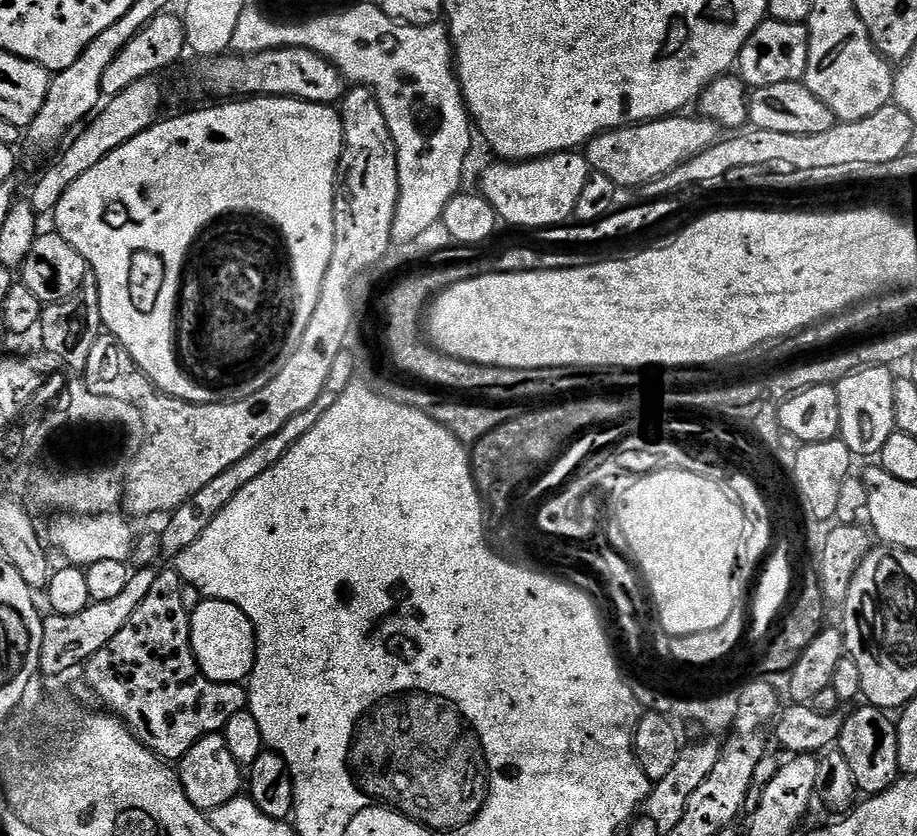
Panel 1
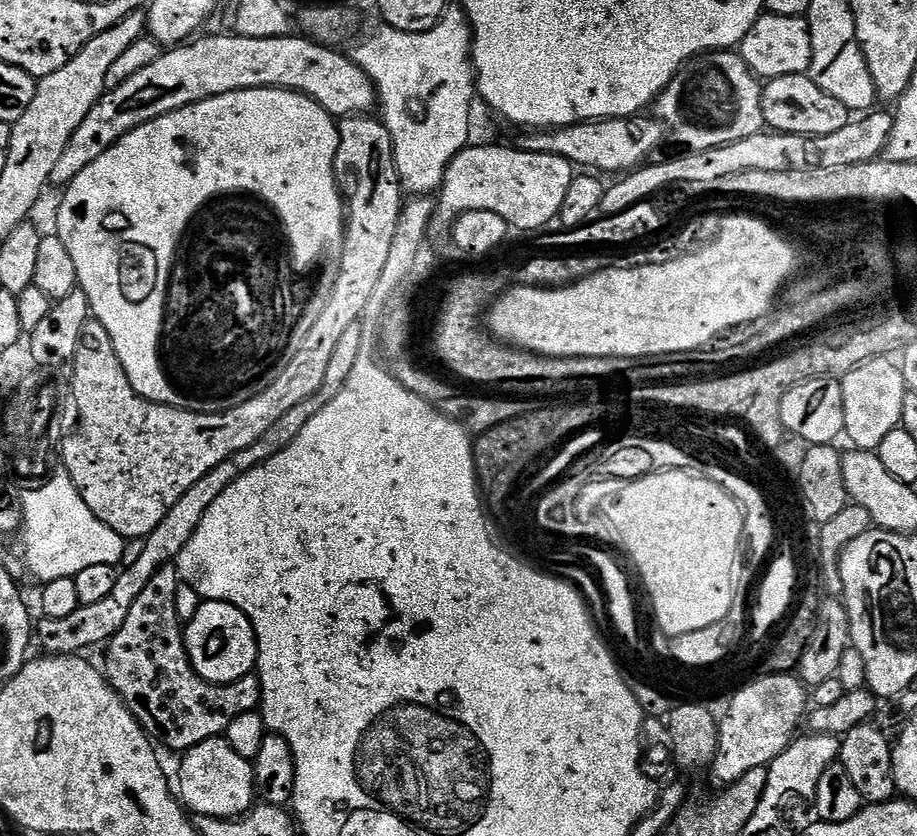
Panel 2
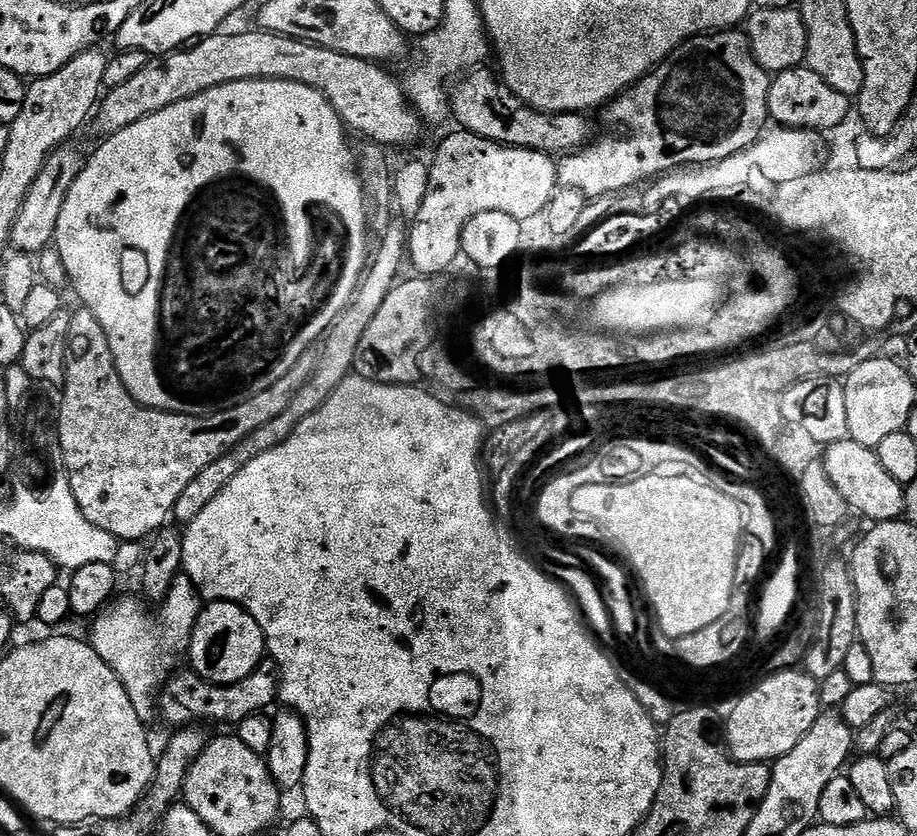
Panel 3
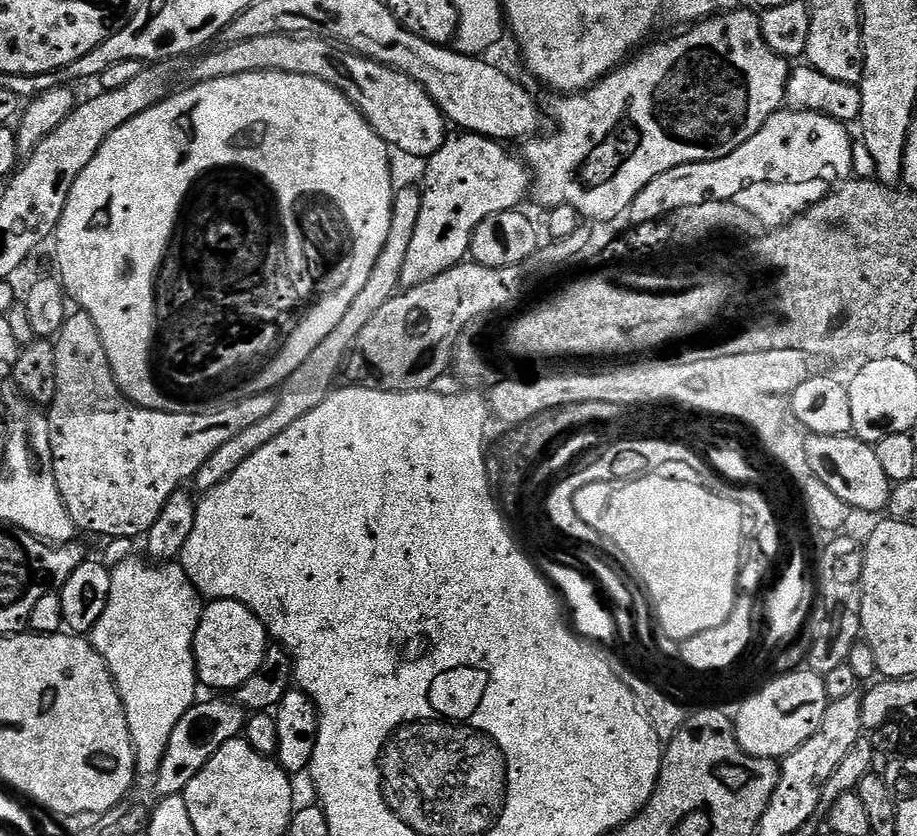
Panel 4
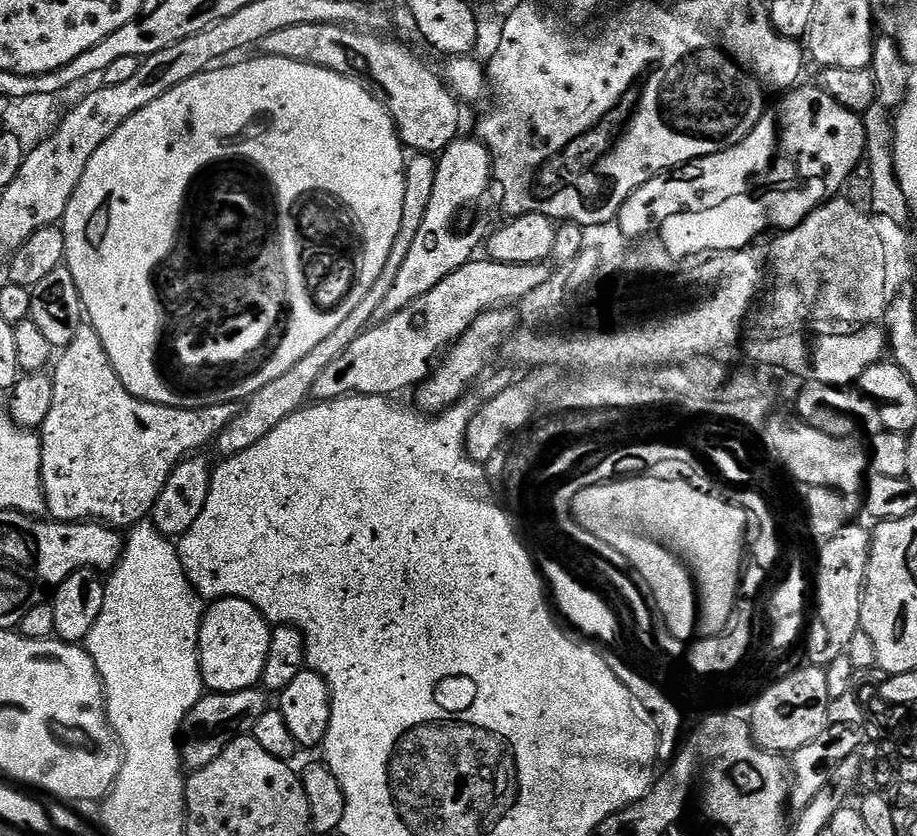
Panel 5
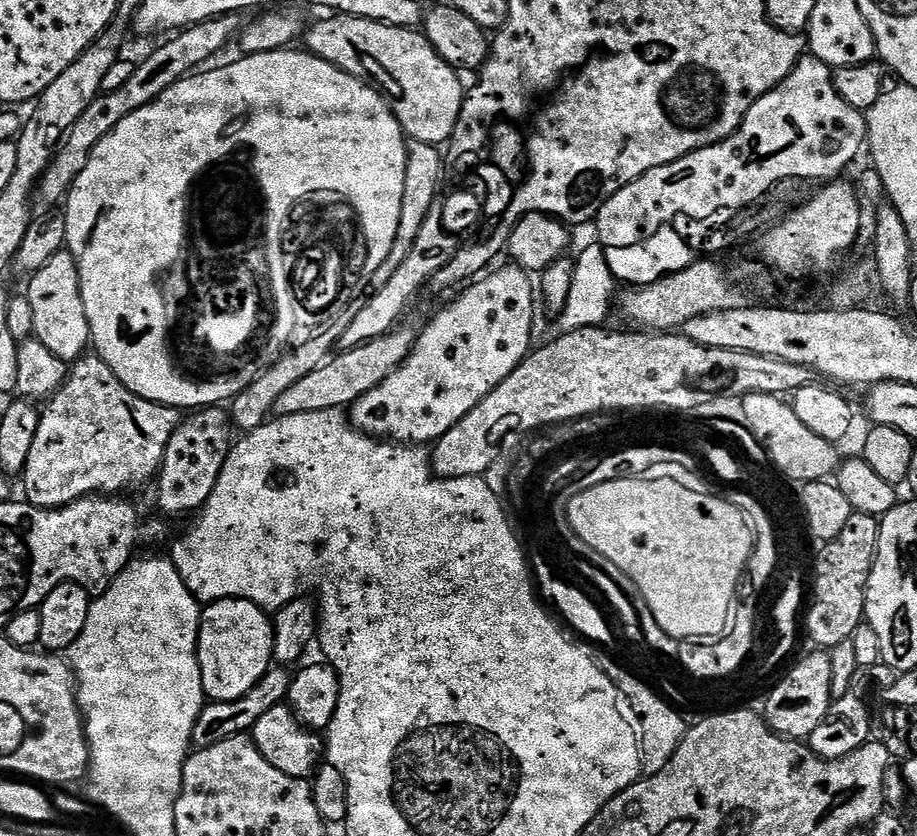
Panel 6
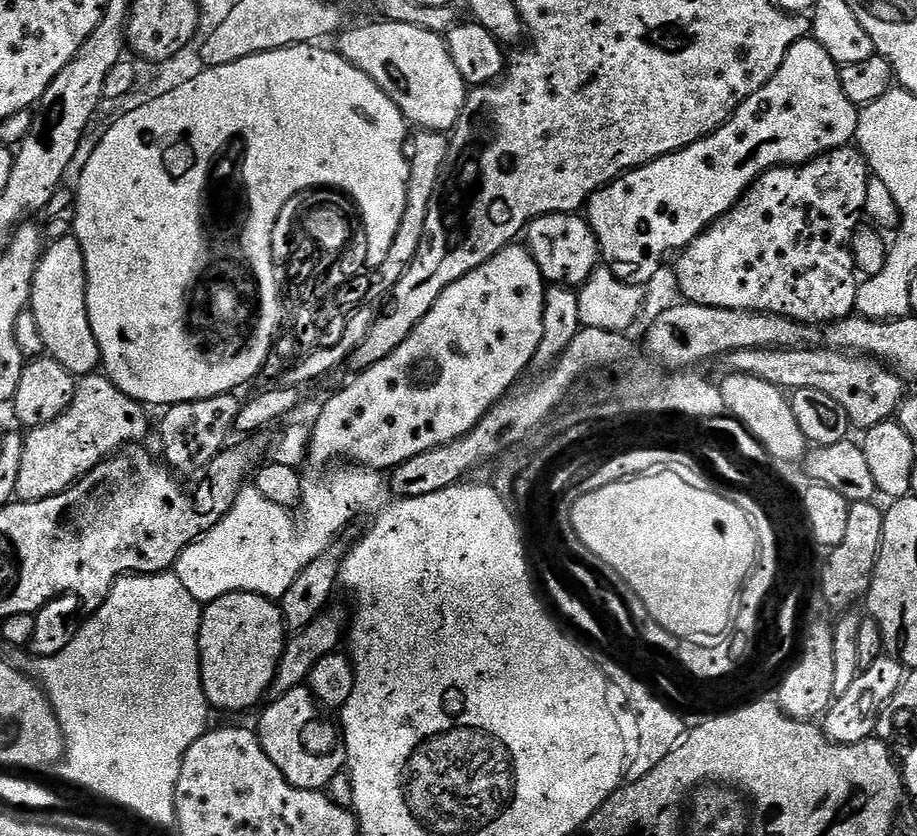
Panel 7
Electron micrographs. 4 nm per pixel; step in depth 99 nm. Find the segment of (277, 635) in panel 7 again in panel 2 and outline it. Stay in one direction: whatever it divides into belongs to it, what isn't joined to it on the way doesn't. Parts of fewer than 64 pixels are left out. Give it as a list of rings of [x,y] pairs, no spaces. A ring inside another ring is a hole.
[[[206,600],[198,606],[194,618],[187,621],[184,628],[184,645],[194,670],[202,678],[209,680],[211,684],[226,685],[234,683],[244,676],[253,675],[256,659],[260,653],[256,641],[256,631],[250,618],[246,618],[246,614],[242,614],[242,610],[238,610],[238,606],[230,606],[221,600]]]

